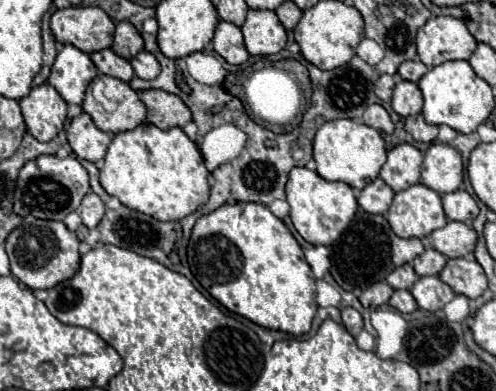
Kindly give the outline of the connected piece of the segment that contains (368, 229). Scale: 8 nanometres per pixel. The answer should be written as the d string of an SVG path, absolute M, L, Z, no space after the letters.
M357 212L343 236L331 246L331 276L345 290L363 290L371 284L383 282L391 270L413 262L425 248L419 238L399 238L385 216Z

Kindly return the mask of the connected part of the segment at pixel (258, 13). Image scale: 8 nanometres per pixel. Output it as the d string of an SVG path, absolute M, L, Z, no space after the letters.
M249 10L241 30L245 46L253 56L277 54L287 44L287 32L273 10Z

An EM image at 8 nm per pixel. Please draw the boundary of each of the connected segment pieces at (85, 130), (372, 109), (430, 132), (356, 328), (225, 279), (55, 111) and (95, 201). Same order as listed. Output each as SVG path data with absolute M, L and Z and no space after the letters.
M81 112L79 116L75 116L67 128L67 138L69 144L73 148L73 152L79 158L97 162L107 154L109 142L111 142L111 134L99 130L91 116L87 116L85 112Z
M371 104L367 106L365 114L363 114L363 122L371 128L377 128L381 132L387 132L387 134L393 134L393 122L391 122L391 116L389 112L381 106L381 104Z
M419 114L419 116L409 116L409 118L405 120L405 132L409 132L409 134L411 134L415 140L419 140L419 142L431 144L431 142L437 138L439 128L427 124L427 122L423 120L423 116Z
M343 308L341 318L343 318L343 326L351 336L357 336L363 330L363 318L355 308Z
M255 202L223 204L215 212L201 216L191 234L187 258L191 272L199 280L199 284L227 310L241 314L263 328L283 330L295 336L307 334L311 330L311 322L317 312L315 276L311 272L311 266L305 262L303 250L295 236L267 206Z
M41 84L19 100L27 132L39 142L53 140L67 120L67 102L51 84Z
M89 192L85 198L83 198L83 202L81 202L81 206L79 206L79 216L83 218L83 224L87 226L87 228L95 228L97 224L99 224L99 220L103 218L103 212L105 212L105 204L103 204L103 200L95 194L95 192Z

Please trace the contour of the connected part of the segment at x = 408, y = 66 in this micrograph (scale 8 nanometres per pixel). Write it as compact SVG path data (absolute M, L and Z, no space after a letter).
M407 60L399 66L399 76L403 80L409 80L409 82L419 82L421 76L427 72L429 68L421 62L421 60Z

